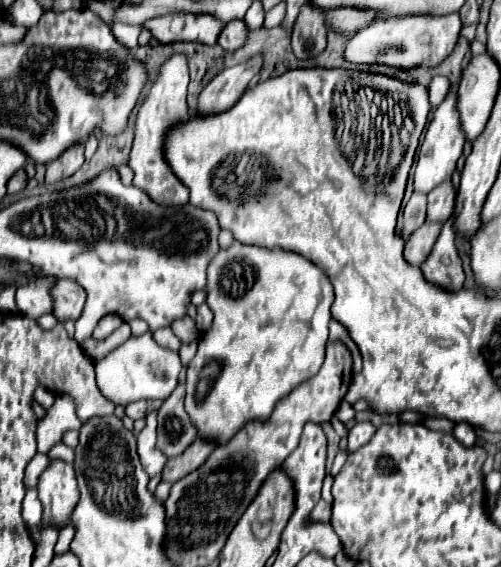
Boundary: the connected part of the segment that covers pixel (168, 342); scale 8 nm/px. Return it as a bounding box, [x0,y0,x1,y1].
[152,328,182,350]

